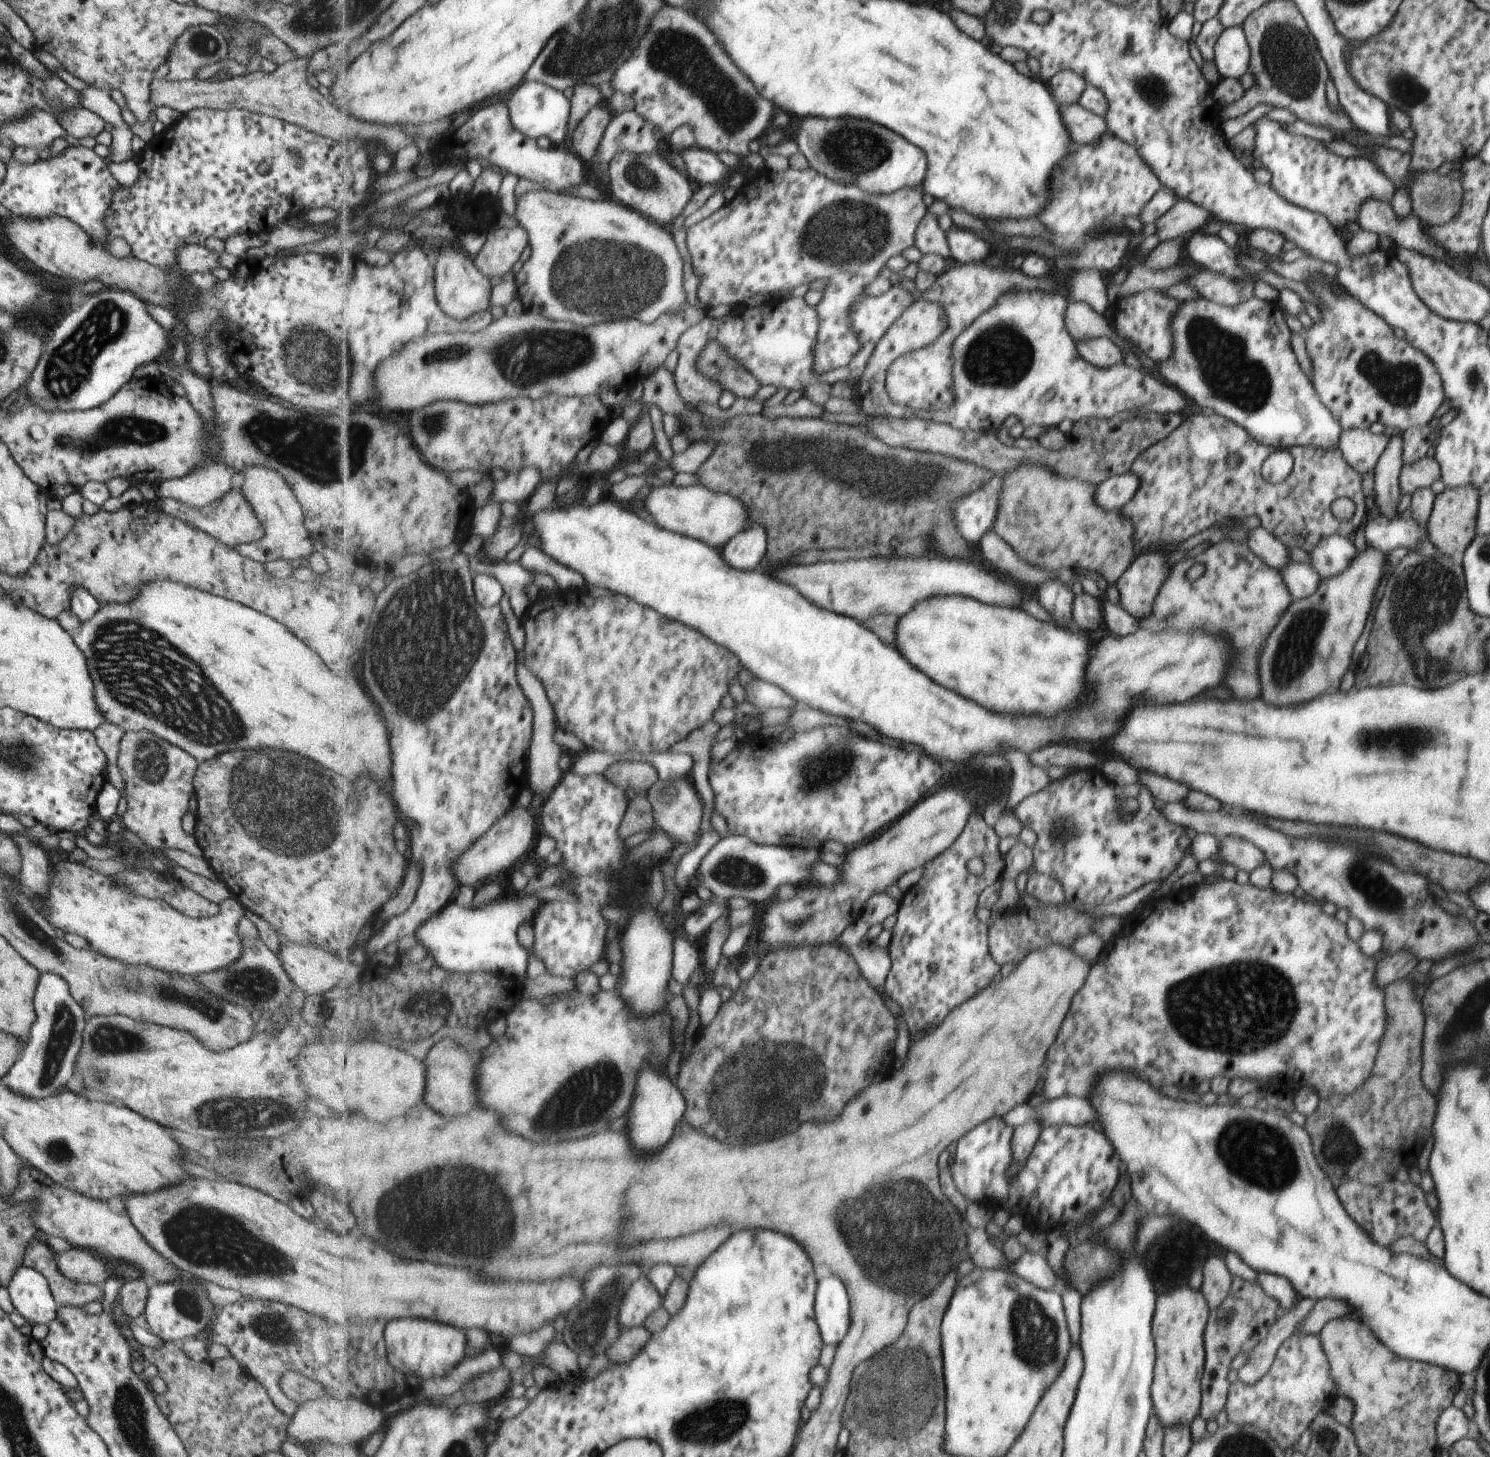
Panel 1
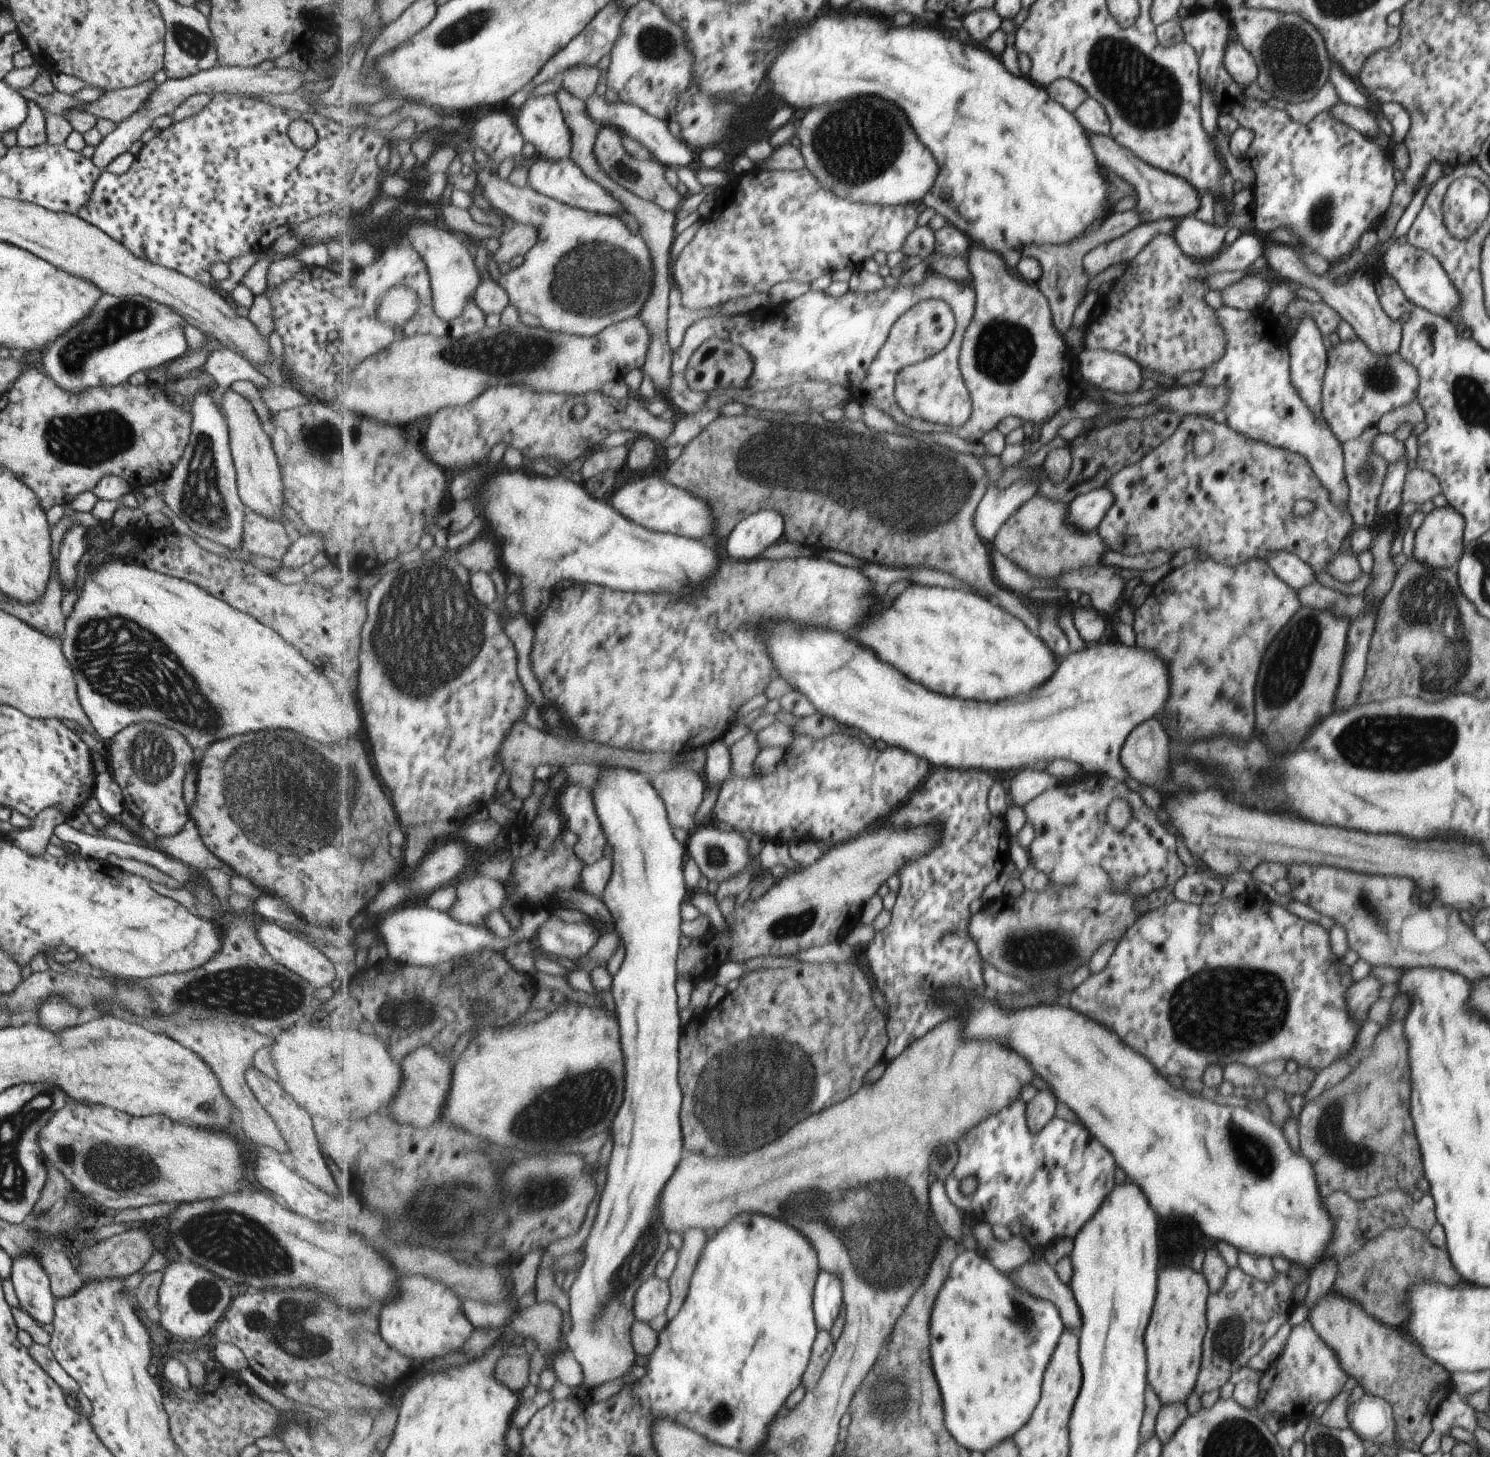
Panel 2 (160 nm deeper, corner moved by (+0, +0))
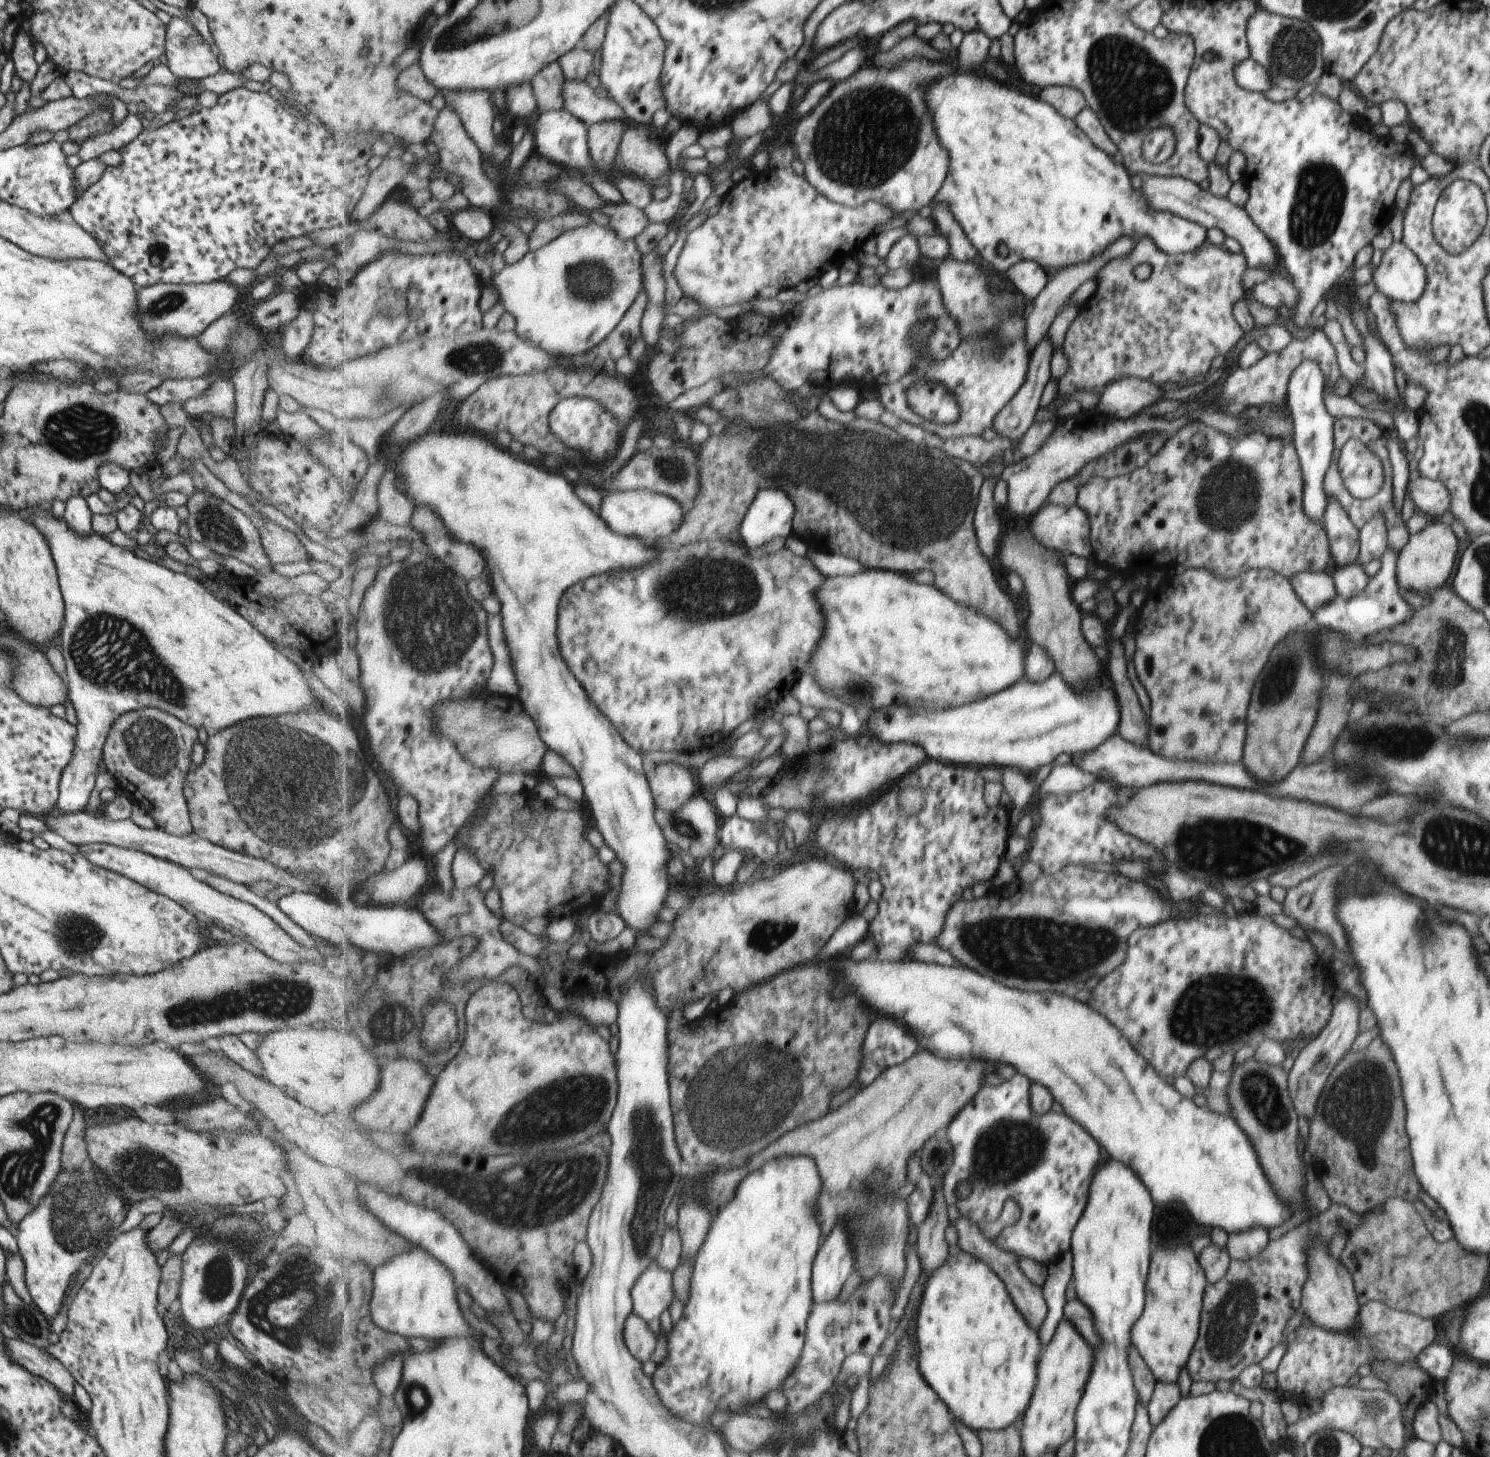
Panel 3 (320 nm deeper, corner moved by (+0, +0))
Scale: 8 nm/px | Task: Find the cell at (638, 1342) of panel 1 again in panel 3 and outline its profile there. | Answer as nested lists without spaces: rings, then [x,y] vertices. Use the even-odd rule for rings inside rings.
[[[635,1312],[627,1320],[625,1326],[625,1339],[633,1354],[643,1363],[650,1362],[658,1346],[658,1335]]]

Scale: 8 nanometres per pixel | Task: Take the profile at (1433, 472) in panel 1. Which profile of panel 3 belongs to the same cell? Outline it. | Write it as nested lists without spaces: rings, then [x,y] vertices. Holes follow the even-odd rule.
[[[1420,477],[1409,482],[1408,492],[1416,511],[1430,519],[1442,516],[1450,508],[1451,494],[1442,481]]]

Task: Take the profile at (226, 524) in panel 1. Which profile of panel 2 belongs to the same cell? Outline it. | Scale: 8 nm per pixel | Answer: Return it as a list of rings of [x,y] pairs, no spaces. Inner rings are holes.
[[[248,509],[244,512],[242,534],[242,548],[260,558],[281,560],[291,546],[281,522],[262,518]]]

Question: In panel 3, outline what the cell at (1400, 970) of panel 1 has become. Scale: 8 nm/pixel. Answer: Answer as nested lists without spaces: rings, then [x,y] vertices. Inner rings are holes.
[[[1346,994],[1346,997],[1333,1006],[1330,1021],[1302,1050],[1295,1059],[1295,1062],[1288,1075],[1288,1088],[1291,1093],[1295,1111],[1299,1112],[1310,1120],[1315,1118],[1318,1110],[1318,1102],[1322,1096],[1323,1088],[1327,1086],[1327,1080],[1331,1072],[1335,1070],[1340,1059],[1347,1055],[1355,1043],[1355,1038],[1359,1035],[1359,1014],[1357,1001],[1353,996]]]

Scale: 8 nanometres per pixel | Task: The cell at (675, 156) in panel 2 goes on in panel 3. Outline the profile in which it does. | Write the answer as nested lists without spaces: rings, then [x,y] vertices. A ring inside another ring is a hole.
[[[567,78],[564,98],[566,98],[566,110],[580,117],[590,128],[594,124],[604,124],[610,120],[624,122],[624,118],[629,121],[629,126],[634,124],[628,119],[626,110],[614,98],[598,96],[598,92],[588,82]]]

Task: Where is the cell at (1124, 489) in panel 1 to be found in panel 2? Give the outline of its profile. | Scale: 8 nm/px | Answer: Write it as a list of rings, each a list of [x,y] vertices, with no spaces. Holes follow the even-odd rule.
[[[1108,486],[1096,488],[1068,503],[1066,522],[1076,530],[1088,534],[1099,529],[1099,524],[1103,522],[1104,516],[1107,516],[1115,502],[1114,494]]]

